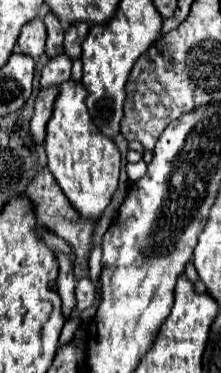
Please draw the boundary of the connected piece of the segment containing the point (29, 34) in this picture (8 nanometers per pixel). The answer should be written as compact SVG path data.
M34 19L22 27L22 33L18 37L18 49L24 55L30 55L34 61L44 53L46 43L46 27L40 19Z

